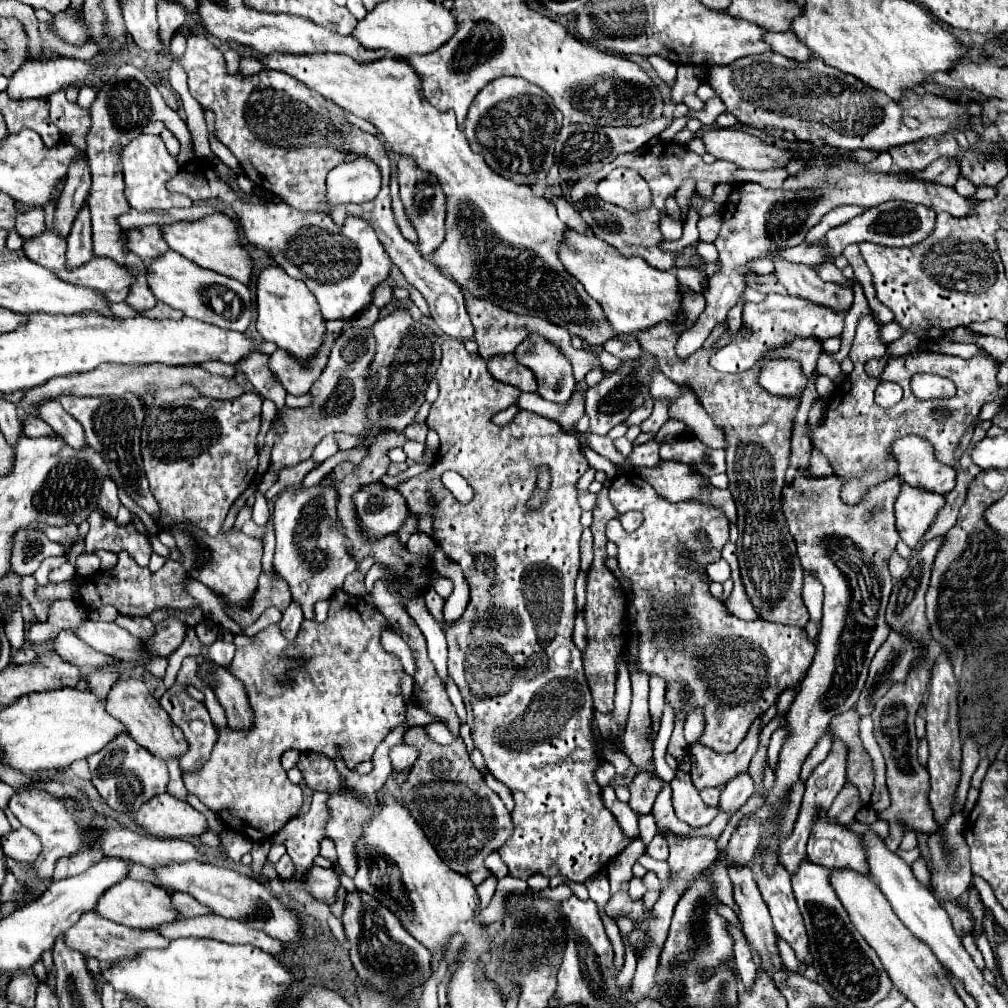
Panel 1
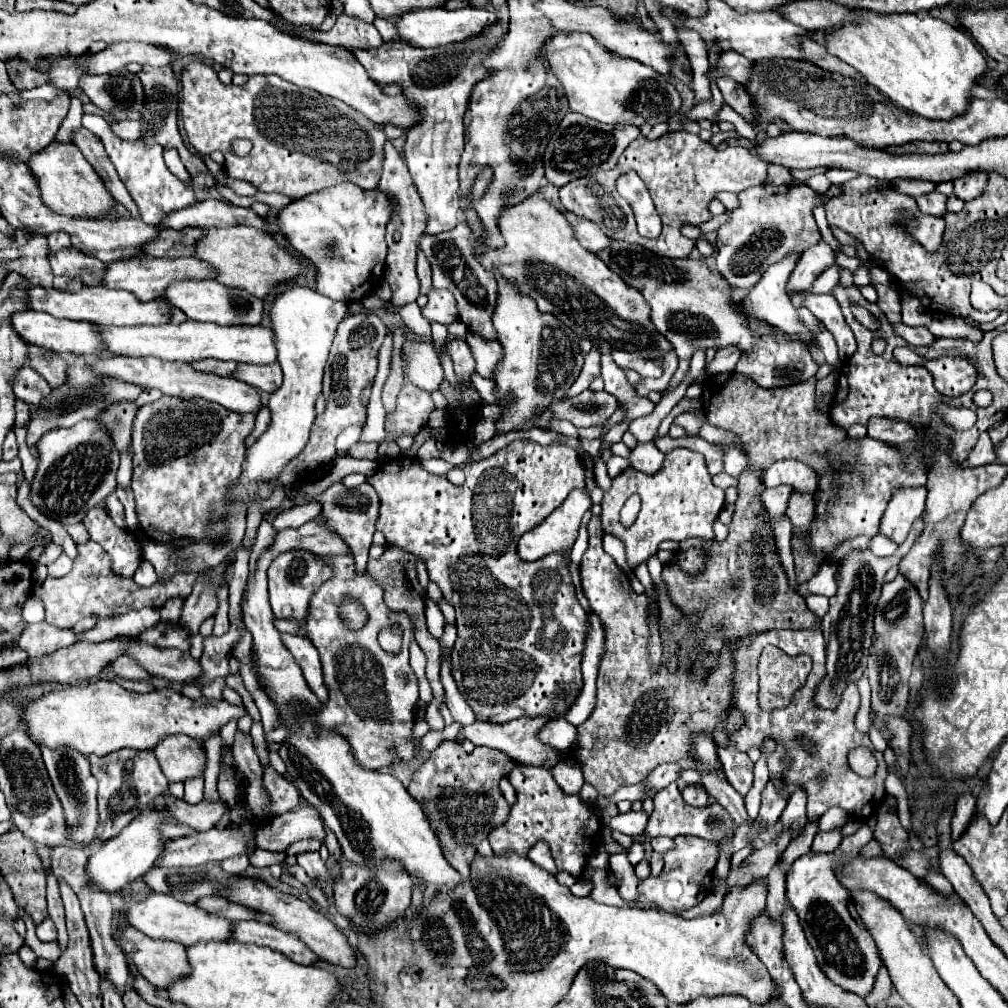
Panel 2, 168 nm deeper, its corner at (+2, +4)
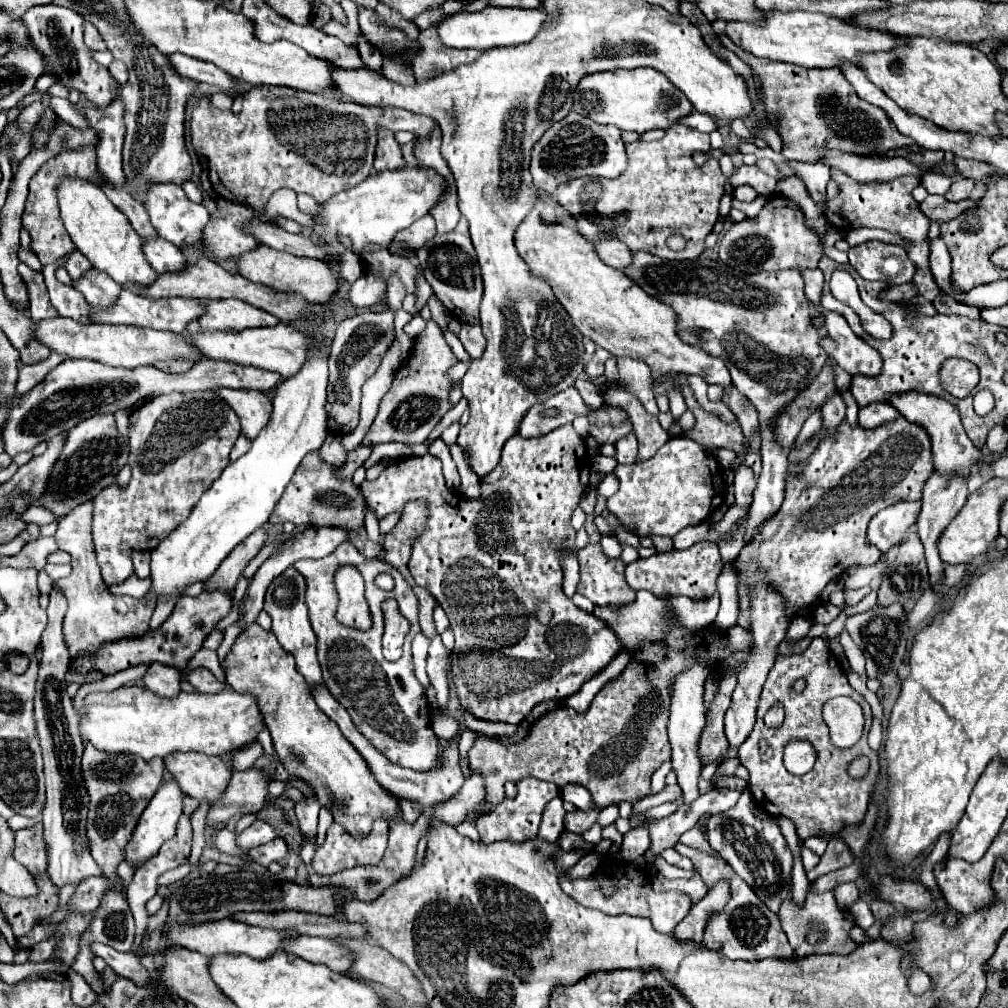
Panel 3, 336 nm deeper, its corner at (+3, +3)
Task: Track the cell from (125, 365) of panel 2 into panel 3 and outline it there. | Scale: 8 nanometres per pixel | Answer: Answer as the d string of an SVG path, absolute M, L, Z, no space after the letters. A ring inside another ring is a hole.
M216 390L230 404L242 422L242 434L254 440L272 414L272 402L264 392L254 390Z

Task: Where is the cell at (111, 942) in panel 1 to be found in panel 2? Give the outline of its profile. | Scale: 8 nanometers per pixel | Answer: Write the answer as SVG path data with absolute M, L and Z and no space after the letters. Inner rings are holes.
M123 927L123 931L117 935L117 941L125 949L125 953L133 959L133 965L137 967L137 973L141 973L149 983L153 983L159 989L169 987L171 983L187 977L191 973L191 965L187 959L187 949L173 941L163 939L151 939L145 933L139 933L133 927Z

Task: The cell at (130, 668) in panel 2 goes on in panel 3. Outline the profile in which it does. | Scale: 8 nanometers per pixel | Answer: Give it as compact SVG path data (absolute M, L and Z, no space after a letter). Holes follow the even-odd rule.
M150 664L142 676L142 684L158 696L178 696L180 694L180 670L166 664Z

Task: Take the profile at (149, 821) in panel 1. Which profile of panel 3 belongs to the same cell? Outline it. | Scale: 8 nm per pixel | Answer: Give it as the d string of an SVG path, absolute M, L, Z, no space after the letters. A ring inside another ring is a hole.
M250 768L244 772L232 772L232 778L222 794L222 798L210 804L206 822L226 824L232 816L244 816L258 812L268 798L268 770Z

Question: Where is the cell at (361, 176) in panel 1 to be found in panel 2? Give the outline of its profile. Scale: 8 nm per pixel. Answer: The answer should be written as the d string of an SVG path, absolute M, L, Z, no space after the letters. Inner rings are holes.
M343 183L297 199L281 209L277 221L283 227L289 245L317 267L317 291L329 299L355 301L371 295L383 277L387 255L385 227L391 221L393 211L393 197Z

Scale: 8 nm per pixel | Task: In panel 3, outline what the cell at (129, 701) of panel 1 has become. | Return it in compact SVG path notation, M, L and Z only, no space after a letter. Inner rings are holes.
M182 752L164 758L164 764L184 794L206 798L210 804L220 798L230 780L230 770L218 756Z

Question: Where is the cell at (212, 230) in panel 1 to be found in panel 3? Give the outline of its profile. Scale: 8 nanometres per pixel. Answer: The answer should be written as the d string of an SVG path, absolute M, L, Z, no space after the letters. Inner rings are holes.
M258 244L254 250L250 250L246 254L240 254L238 256L238 270L250 282L270 286L272 290L278 290L278 292L300 294L310 304L328 302L328 298L338 288L338 280L336 280L334 272L330 270L330 266L326 262L314 260L314 258L298 258L294 254L274 250L274 248L266 246L266 244Z

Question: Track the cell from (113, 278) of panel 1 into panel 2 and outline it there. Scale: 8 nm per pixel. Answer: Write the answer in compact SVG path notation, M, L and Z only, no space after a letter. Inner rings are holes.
M135 257L135 261L115 261L107 265L107 277L105 285L113 289L127 289L135 293L141 301L153 301L165 295L167 287L175 281L183 279L193 279L193 281L203 281L203 279L215 279L217 271L213 265L207 261L201 261L197 257L181 257L181 259L157 259L157 257Z

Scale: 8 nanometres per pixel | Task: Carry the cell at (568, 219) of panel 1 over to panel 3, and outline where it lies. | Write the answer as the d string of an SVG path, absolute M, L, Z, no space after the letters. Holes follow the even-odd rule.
M606 238L606 240L598 240L592 242L596 246L598 256L602 258L602 262L606 262L612 268L626 268L630 264L630 250L626 244L618 242L616 238Z

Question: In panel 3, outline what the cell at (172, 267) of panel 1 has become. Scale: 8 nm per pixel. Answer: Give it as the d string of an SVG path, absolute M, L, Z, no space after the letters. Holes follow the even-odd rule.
M202 298L200 302L206 302L206 314L198 318L204 330L244 330L256 326L274 326L280 322L266 310L260 310L242 300Z

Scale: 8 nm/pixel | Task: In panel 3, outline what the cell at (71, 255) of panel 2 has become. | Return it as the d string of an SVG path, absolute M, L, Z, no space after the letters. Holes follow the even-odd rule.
M94 268L82 274L82 278L74 280L72 286L82 292L86 302L92 306L110 306L122 290L122 286L118 286L118 282L114 282L108 274L102 274L102 270Z

